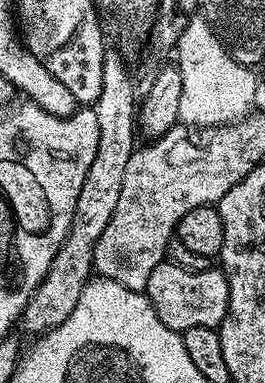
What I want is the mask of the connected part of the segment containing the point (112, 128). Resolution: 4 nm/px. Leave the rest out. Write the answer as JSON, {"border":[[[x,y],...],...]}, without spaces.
{"border":[[[112,48],[105,49],[102,60],[102,96],[94,104],[94,117],[98,120],[98,152],[94,152],[94,164],[86,172],[82,192],[78,192],[78,204],[74,208],[68,235],[62,240],[58,252],[52,257],[46,276],[32,293],[22,315],[22,327],[31,336],[47,334],[58,328],[78,304],[82,288],[94,274],[94,248],[98,236],[106,232],[114,208],[118,208],[118,192],[122,192],[122,179],[132,151],[138,141],[138,92],[132,83],[132,74],[124,63],[124,58]]]}

